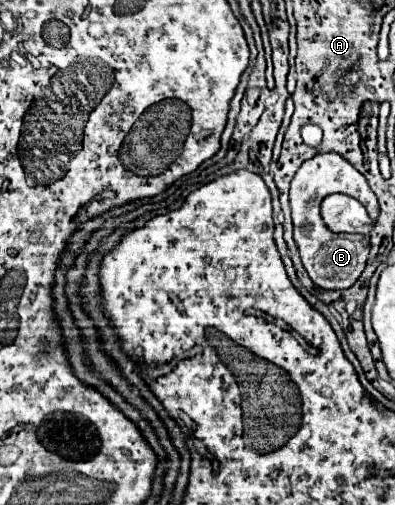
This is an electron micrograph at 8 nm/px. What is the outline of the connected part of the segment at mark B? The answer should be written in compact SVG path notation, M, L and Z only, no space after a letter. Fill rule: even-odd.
M318 154L306 160L296 172L290 186L290 204L292 204L292 220L294 220L294 242L298 244L302 266L306 268L312 282L324 290L344 290L350 288L366 268L370 238L362 234L334 234L326 228L320 216L322 198L332 192L344 192L358 202L362 202L372 220L378 218L378 200L370 190L366 178L340 154Z

